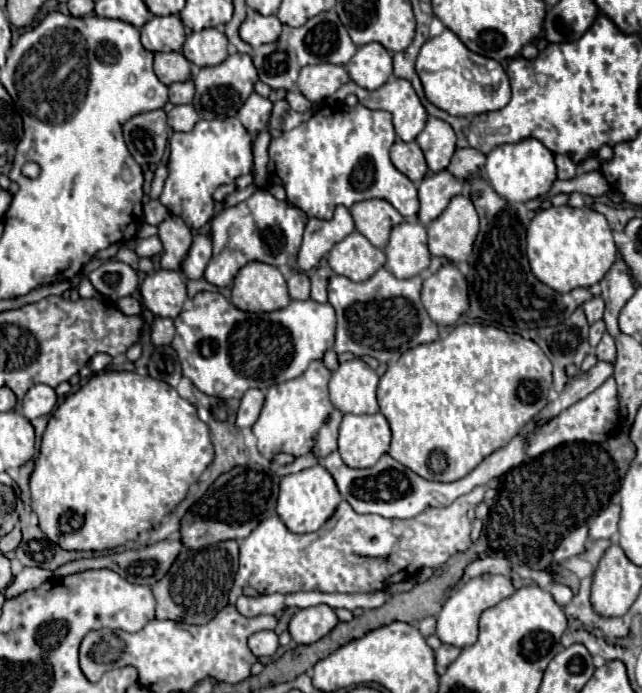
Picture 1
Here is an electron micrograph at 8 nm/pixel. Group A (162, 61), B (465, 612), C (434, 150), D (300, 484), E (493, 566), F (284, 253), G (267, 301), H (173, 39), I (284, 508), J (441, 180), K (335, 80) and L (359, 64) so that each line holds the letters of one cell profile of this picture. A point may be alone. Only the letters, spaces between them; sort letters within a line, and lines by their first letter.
A
B
C
D I
E
F
G
H
J
K
L

